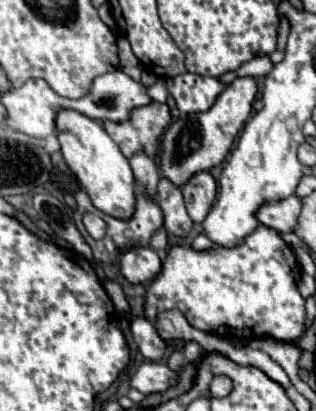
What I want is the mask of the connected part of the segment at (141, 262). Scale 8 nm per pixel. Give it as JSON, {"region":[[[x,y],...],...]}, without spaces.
{"region":[[[133,247],[121,253],[121,273],[131,283],[153,281],[161,273],[161,259],[149,247]]]}

